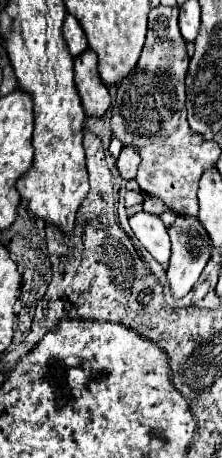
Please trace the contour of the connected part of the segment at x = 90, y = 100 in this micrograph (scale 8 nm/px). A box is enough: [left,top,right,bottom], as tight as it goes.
[75,49,111,117]

